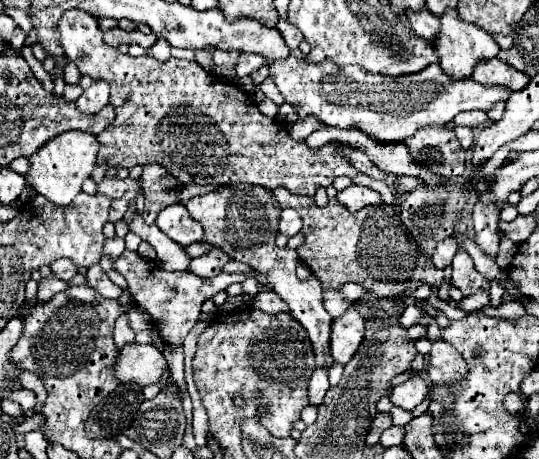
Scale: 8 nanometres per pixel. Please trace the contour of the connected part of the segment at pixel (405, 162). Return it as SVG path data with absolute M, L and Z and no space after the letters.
M322 127L308 137L308 145L312 149L326 145L326 141L342 141L346 145L352 145L354 149L360 149L362 153L366 153L380 171L392 173L396 177L402 177L402 175L418 177L420 181L424 181L424 187L436 187L444 181L444 177L418 165L408 153L408 147L404 143L380 145L358 129L336 129L336 127Z

